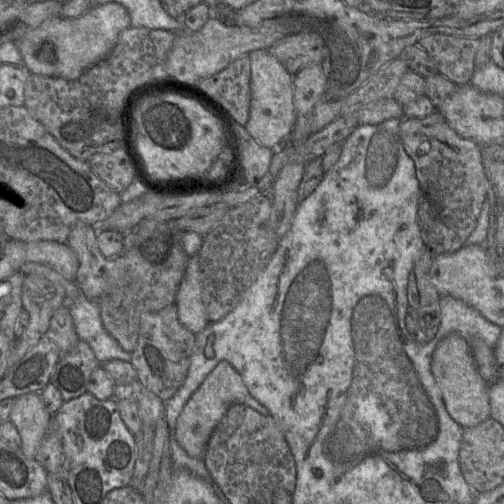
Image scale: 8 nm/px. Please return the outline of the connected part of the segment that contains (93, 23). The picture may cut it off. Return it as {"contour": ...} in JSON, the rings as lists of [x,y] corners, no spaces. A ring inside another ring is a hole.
{"contour":[[[108,2],[94,6],[80,17],[55,17],[14,41],[31,73],[75,80],[111,53],[118,37],[131,27],[131,17],[120,3]]]}

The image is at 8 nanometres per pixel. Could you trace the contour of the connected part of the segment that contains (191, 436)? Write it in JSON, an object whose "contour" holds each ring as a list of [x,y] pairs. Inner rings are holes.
{"contour":[[[221,361],[192,394],[177,422],[175,437],[179,445],[193,458],[203,458],[208,440],[228,408],[234,403],[244,404],[250,395],[239,373],[226,361]]]}

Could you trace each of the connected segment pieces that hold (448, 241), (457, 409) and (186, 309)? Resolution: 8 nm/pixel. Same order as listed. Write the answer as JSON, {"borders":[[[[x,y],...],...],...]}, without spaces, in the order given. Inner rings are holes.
{"borders":[[[[436,110],[425,118],[403,118],[400,123],[400,136],[406,153],[415,164],[422,194],[432,202],[436,210],[436,221],[440,227],[442,243],[430,250],[434,254],[453,253],[466,245],[487,198],[487,178],[483,167],[482,147],[475,141],[460,136]]],[[[456,333],[443,338],[434,350],[431,369],[447,412],[462,428],[475,427],[490,417],[490,386],[479,374],[467,340]]],[[[198,256],[189,257],[178,287],[175,305],[179,321],[193,334],[201,333],[209,324],[202,299],[201,266]]]]}

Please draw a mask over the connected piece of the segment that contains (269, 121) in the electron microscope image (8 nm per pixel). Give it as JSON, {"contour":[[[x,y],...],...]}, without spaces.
{"contour":[[[268,49],[250,53],[251,102],[246,131],[261,145],[277,149],[290,136],[296,121],[293,101],[293,76]]]}

